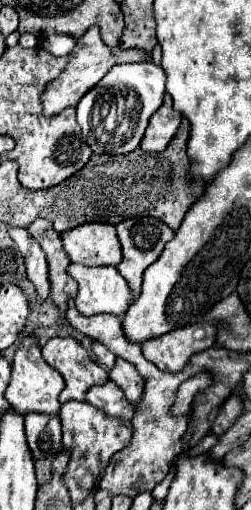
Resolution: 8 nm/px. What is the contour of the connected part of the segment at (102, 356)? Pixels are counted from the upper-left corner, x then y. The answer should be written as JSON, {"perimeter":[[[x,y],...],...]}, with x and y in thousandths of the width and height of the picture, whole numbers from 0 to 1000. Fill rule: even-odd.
{"perimeter":[[[378,673],[371,676],[371,696],[386,700],[386,708],[426,720],[426,724],[450,724],[458,720],[458,708],[466,708],[466,696],[450,688],[434,688],[426,680],[410,680],[402,673]]]}

